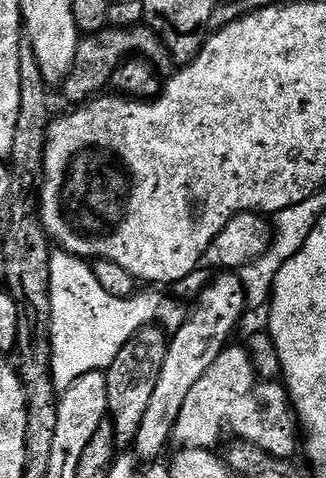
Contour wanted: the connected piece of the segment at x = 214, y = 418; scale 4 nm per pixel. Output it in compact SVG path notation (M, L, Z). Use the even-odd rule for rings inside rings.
M228 346L218 355L216 362L208 366L204 378L192 386L188 398L184 398L184 404L180 406L180 412L176 418L173 443L178 443L179 449L184 448L209 448L217 449L222 440L222 428L227 428L234 436L239 436L239 441L255 444L261 452L267 452L270 456L283 458L293 457L293 452L300 448L300 432L296 427L296 413L294 405L290 402L290 393L286 391L281 383L271 382L269 379L260 378L254 371L250 355L245 347Z

